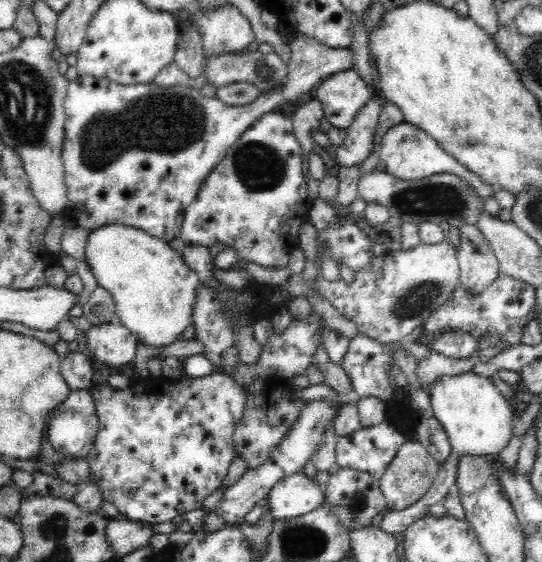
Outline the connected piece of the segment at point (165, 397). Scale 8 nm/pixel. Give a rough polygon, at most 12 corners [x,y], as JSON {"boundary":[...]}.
{"boundary":[[226,373],[88,389],[102,499],[152,526],[203,509],[246,393]]}

